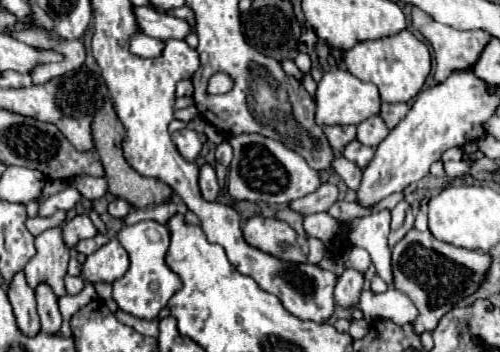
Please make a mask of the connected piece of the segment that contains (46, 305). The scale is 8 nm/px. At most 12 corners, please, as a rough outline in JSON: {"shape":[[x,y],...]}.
{"shape":[[38,284],[36,302],[44,332],[58,332],[62,316],[52,288]]}

